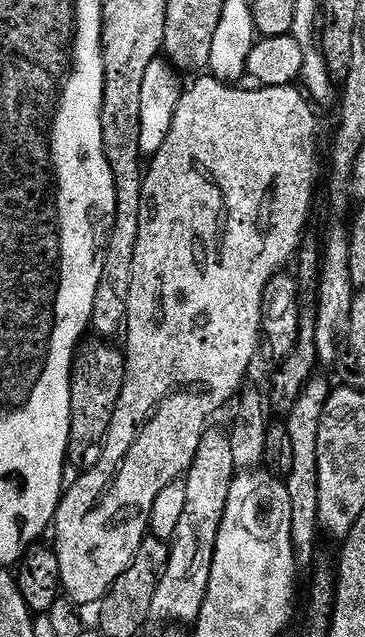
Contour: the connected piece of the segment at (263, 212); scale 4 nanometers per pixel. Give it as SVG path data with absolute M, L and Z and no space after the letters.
M203 74L198 77L199 80L195 85L188 87L186 91L182 93L180 98L180 104L176 108L176 112L173 114L172 126L169 128L169 132L166 135L165 142L161 145L161 150L157 150L154 156L150 157L149 163L145 168L145 175L143 177L143 189L139 195L137 201L137 219L139 221L139 233L137 234L137 242L135 243L135 253L133 254L133 282L129 286L129 302L127 303L127 319L125 321L125 336L127 332L127 356L125 355L125 375L123 377L123 388L119 392L119 401L115 404L113 410L113 418L111 419L111 425L107 431L107 439L103 446L103 457L97 462L97 466L93 470L87 470L82 473L83 476L75 485L68 487L64 491L63 499L59 502L59 509L55 511L55 518L53 521L53 533L55 532L55 541L53 541L53 547L57 554L57 562L59 563L59 583L62 591L65 593L66 599L72 600L74 604L80 606L86 606L86 604L92 604L92 606L98 605L102 601L103 597L107 595L107 591L113 586L113 582L117 582L117 578L121 578L121 574L125 574L125 570L133 562L133 558L137 554L137 550L141 547L144 540L148 539L149 529L151 527L151 511L153 510L153 502L157 502L157 494L161 494L161 490L165 490L165 486L169 486L173 481L180 479L188 470L189 466L193 462L193 458L197 454L197 446L201 446L201 438L203 433L207 431L209 427L209 421L211 415L214 414L218 408L223 408L227 403L236 399L237 393L244 387L243 379L247 376L247 371L251 368L251 363L255 360L255 351L261 348L261 329L263 326L263 301L265 299L265 293L267 287L271 284L271 279L286 266L287 263L296 259L297 253L300 251L301 245L305 239L305 233L303 231L307 228L307 219L311 216L311 203L315 200L315 112L312 101L308 99L306 95L298 87L286 84L285 86L277 86L276 88L264 88L262 86L256 87L256 92L246 92L243 86L232 86L230 84L224 84L223 81L215 79L210 74Z

